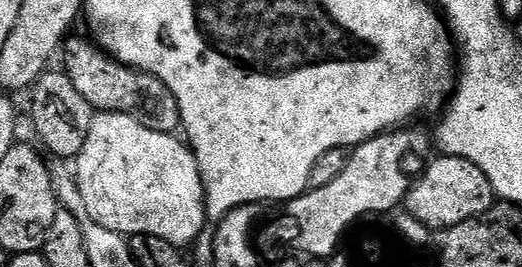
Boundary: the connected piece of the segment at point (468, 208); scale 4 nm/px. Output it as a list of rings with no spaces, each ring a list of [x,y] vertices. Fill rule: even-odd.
[[[453,155],[433,158],[422,174],[412,184],[406,200],[407,214],[429,229],[453,227],[467,219],[477,219],[494,202],[494,192],[486,173],[465,159]],[[436,227],[436,228],[435,228]]]

